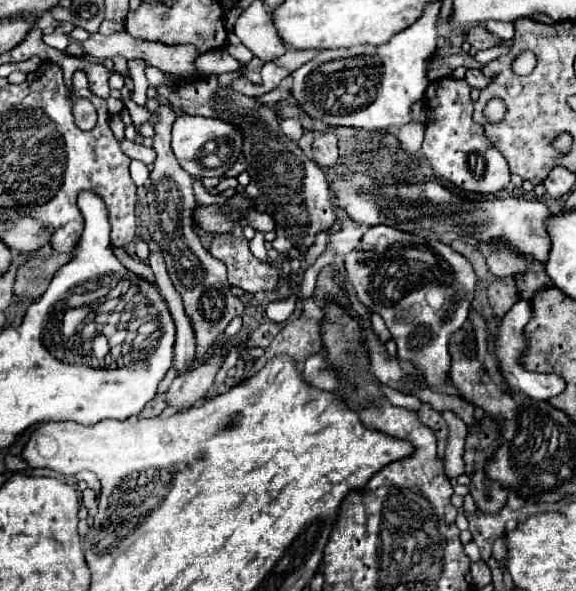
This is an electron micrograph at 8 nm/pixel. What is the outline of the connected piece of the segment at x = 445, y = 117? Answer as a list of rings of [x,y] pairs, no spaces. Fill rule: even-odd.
[[[452,77],[436,79],[426,89],[424,107],[428,111],[430,121],[426,123],[426,133],[424,133],[420,153],[432,165],[436,177],[450,181],[452,185],[456,185],[462,191],[484,193],[484,195],[496,195],[510,183],[510,171],[508,171],[506,159],[486,139],[482,125],[476,125],[472,121],[474,107],[472,107],[472,99],[470,99],[470,85],[464,79],[452,79]],[[476,155],[480,155],[486,163],[486,171],[484,171],[482,179],[476,179],[474,169],[472,169]]]

